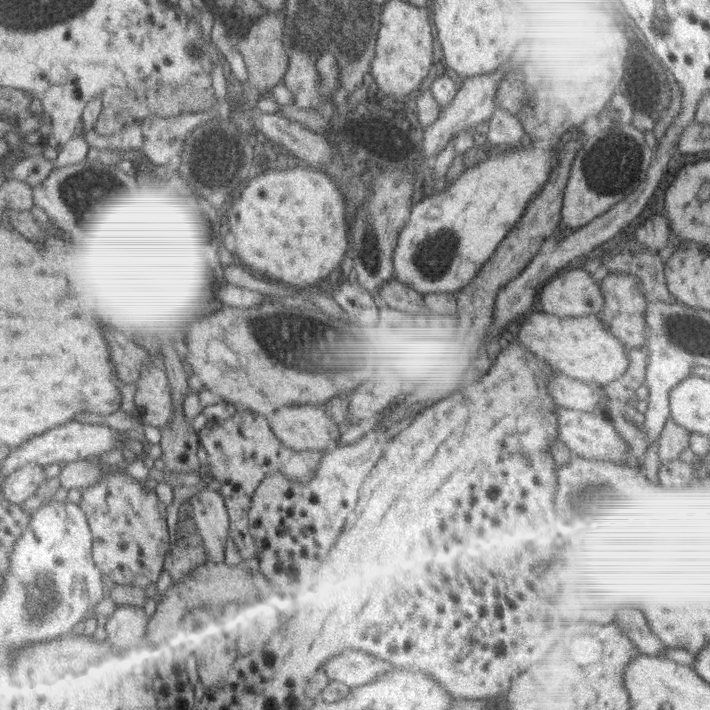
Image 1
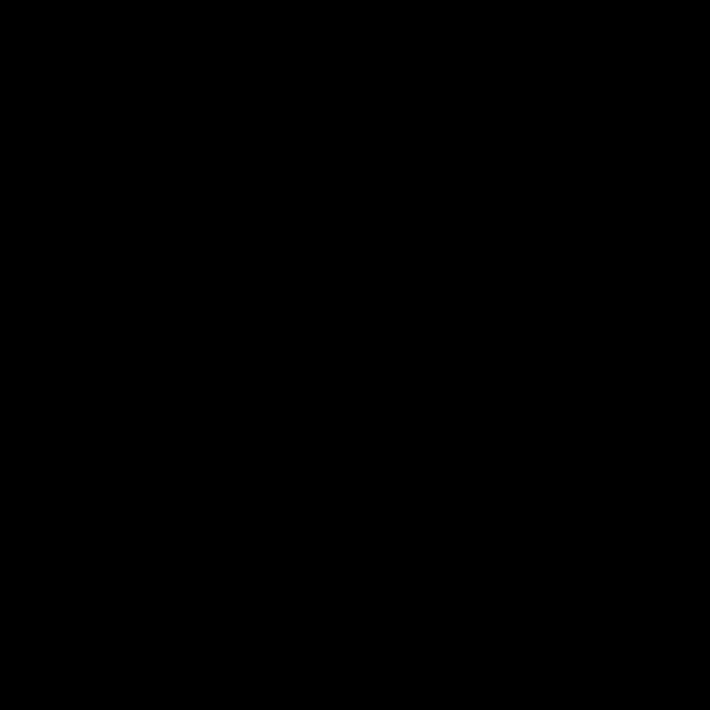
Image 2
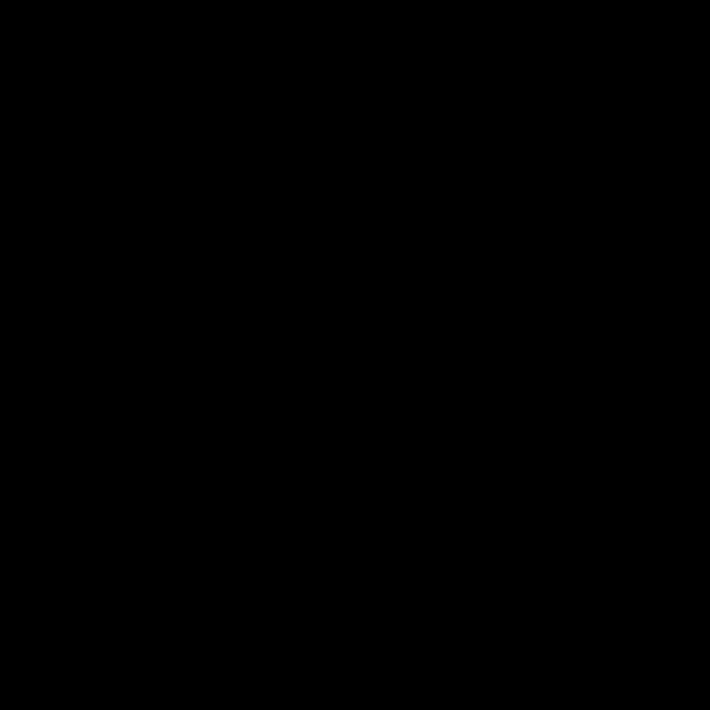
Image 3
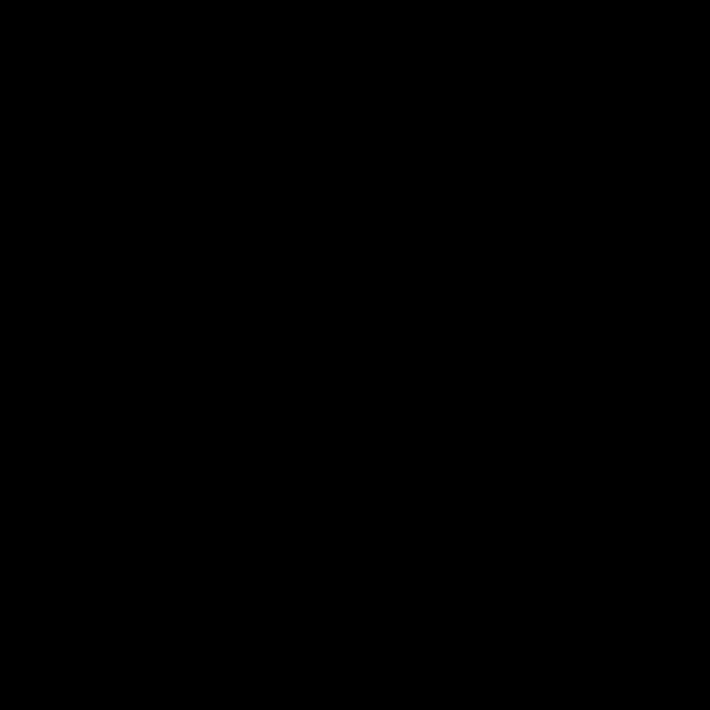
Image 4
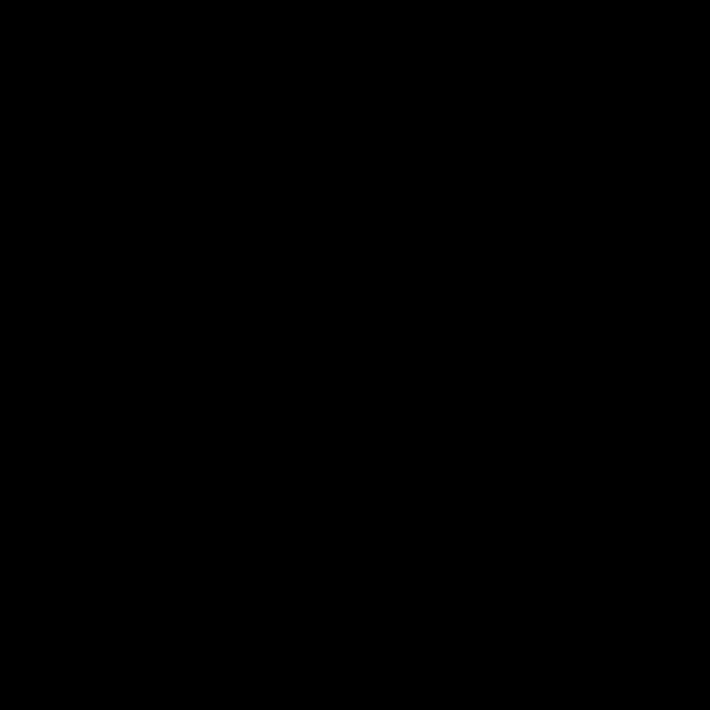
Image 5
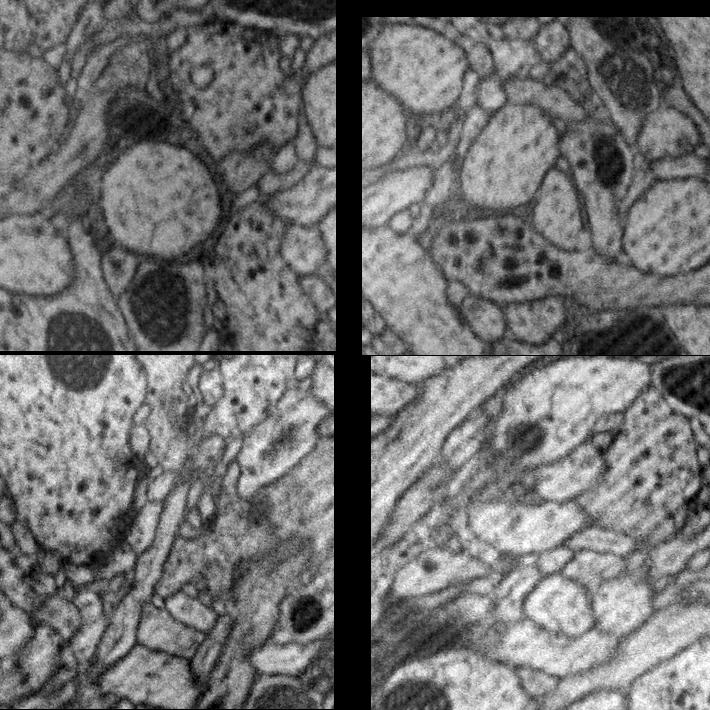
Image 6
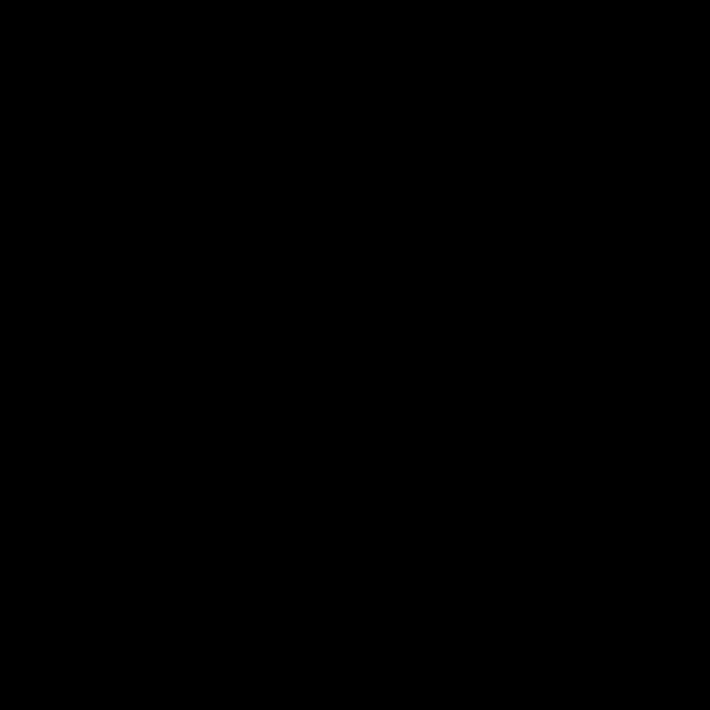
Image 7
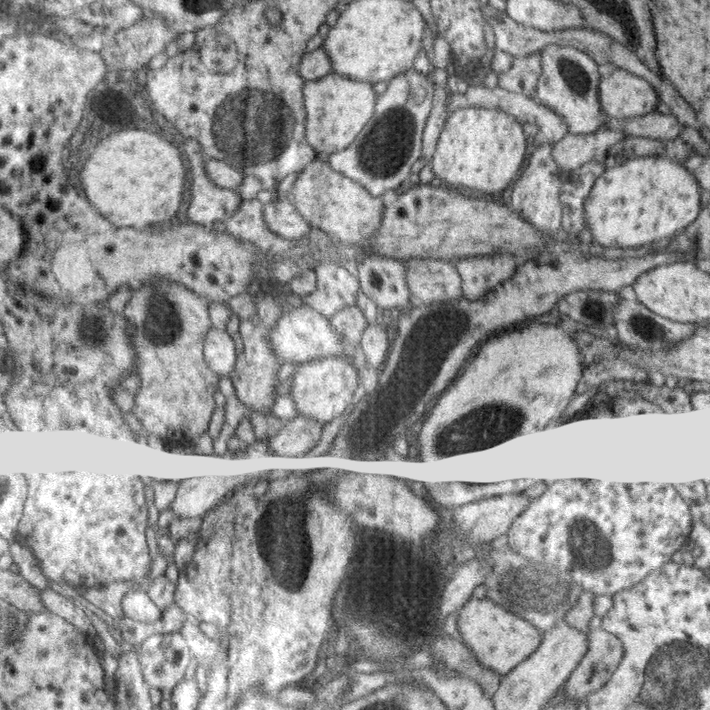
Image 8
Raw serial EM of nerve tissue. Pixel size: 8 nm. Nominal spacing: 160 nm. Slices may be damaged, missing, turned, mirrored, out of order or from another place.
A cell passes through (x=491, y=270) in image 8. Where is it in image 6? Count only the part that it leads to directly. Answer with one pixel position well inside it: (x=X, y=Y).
(x=535, y=322)

